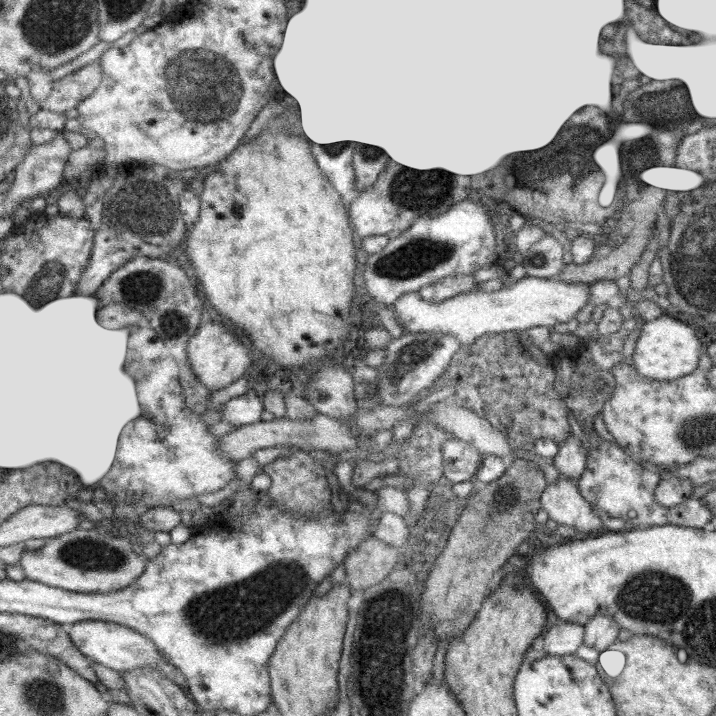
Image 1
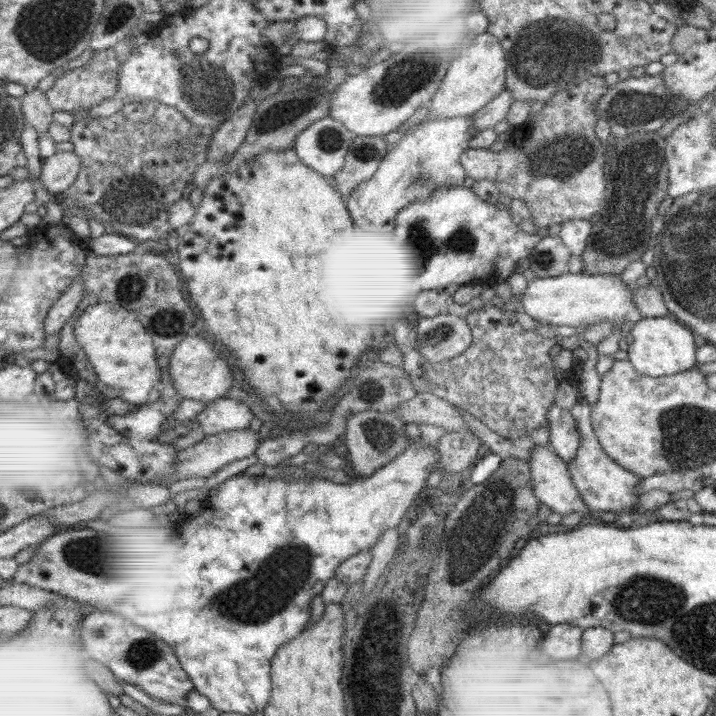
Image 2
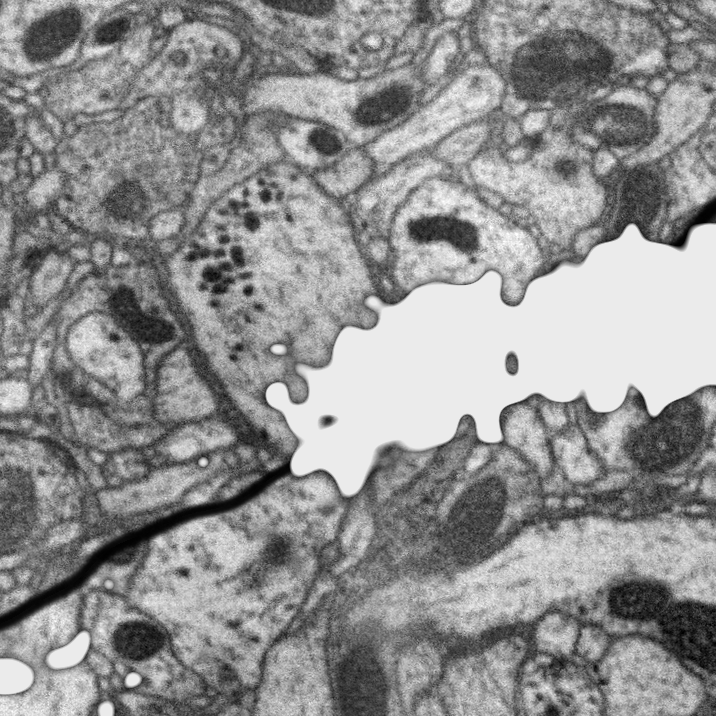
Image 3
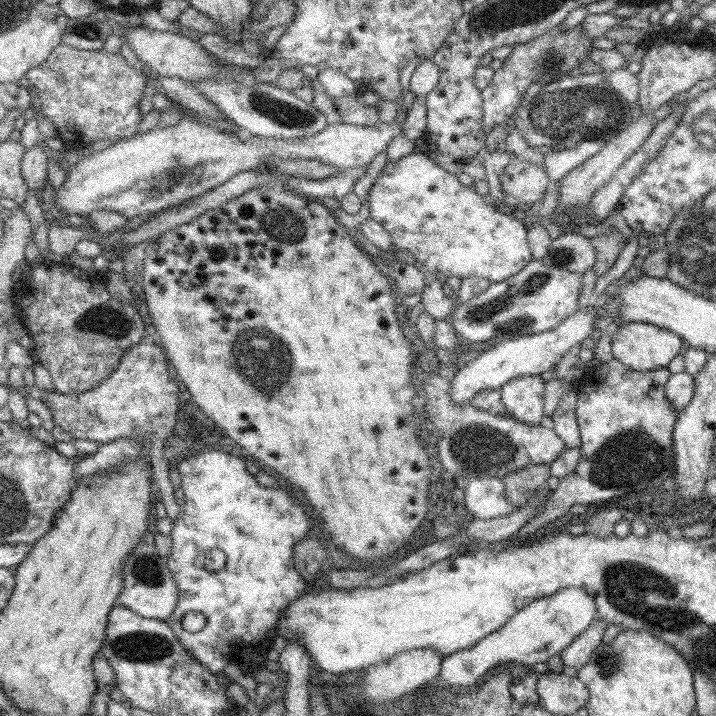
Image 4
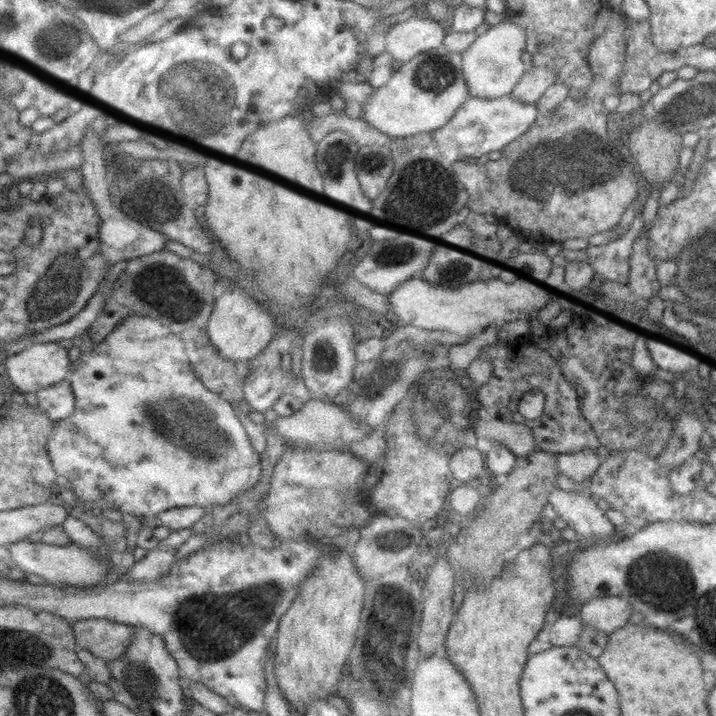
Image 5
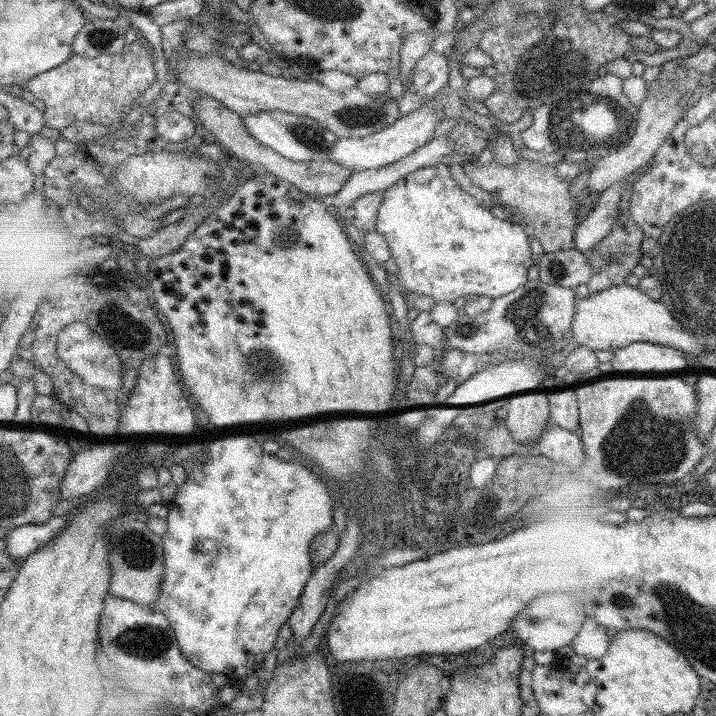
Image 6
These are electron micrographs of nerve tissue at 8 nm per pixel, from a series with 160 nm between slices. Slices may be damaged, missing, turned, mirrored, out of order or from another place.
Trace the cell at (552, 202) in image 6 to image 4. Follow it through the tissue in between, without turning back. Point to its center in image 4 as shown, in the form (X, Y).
(526, 182)

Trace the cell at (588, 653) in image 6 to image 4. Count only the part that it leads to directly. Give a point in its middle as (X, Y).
(575, 655)

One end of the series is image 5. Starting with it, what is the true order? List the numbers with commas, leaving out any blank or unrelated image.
5, 1, 2, 3, 6, 4

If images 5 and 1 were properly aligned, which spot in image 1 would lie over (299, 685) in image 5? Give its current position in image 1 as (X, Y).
(298, 687)

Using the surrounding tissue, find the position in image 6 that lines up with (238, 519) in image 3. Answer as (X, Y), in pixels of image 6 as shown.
(246, 517)

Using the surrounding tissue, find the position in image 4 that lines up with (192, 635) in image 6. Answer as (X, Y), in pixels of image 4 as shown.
(192, 645)

